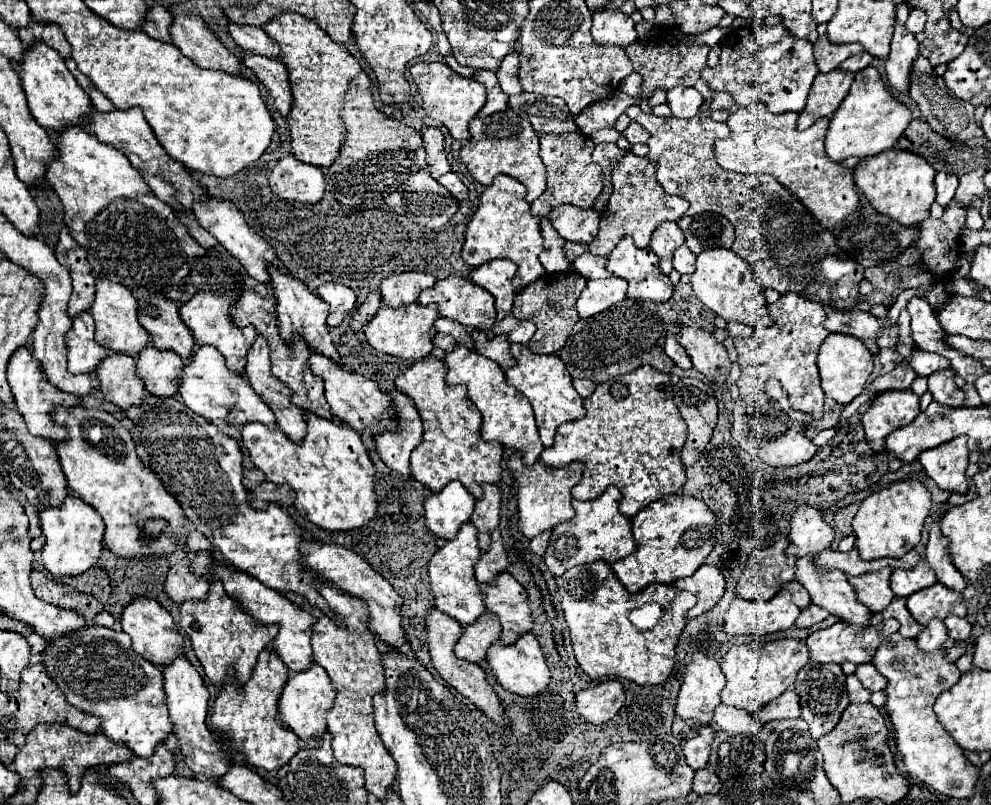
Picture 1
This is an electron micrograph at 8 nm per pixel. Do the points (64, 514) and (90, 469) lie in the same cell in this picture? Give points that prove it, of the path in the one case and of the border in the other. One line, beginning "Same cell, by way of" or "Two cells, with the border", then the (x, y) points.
Two cells, with the border (70, 492), (78, 495), (78, 498), (84, 502), (88, 502), (104, 519), (104, 546)

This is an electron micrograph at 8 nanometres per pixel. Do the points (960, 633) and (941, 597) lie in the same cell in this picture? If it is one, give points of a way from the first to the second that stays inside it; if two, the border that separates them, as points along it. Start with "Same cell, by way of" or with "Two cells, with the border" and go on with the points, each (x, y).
Two cells, with the border (944, 621), (946, 618), (948, 618), (948, 616), (951, 615), (966, 617)

